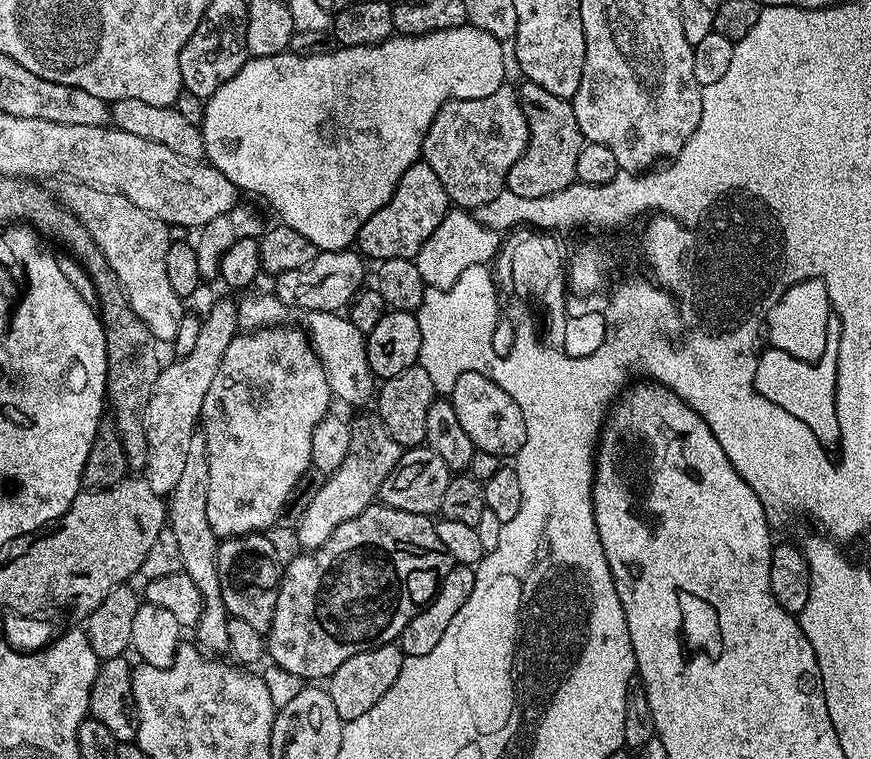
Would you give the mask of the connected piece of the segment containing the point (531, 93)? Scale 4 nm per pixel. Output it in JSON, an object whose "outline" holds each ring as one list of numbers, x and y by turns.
{"outline":[[531,82,521,85,518,95,528,123,528,145,524,156,514,162,506,188,518,194,518,198,546,198,577,183,578,154,582,154,586,141,578,126,578,118,574,118,571,100,558,98,550,94,550,90,542,90,542,86]]}

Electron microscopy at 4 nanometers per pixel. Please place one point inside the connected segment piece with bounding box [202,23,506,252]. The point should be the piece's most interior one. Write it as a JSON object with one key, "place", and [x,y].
{"place":[325,139]}

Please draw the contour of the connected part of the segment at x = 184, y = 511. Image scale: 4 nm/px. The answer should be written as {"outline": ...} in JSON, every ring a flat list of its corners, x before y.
{"outline":[[198,430,190,438,190,450,186,453,186,467,182,469,178,486,174,486,171,496,167,497,167,523,172,529,174,538,178,538,181,569,191,578,194,586,198,586,204,599,204,613,200,615,200,622,194,629,194,635,197,636,195,639,205,649,224,650,228,647,226,626,230,617,220,597,220,579,216,569,218,537,214,534,214,530,210,530,210,518,206,518,206,494,210,494,210,462,206,450,206,438,203,431]]}

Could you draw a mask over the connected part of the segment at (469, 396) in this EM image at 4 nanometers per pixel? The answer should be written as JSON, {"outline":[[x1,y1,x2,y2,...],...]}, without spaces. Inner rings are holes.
{"outline":[[477,372,462,374,462,378,454,382,450,399,454,414,458,414,458,422,462,422,462,430,470,434,470,442,477,450,501,458,512,458,526,442,526,422,518,402,514,402,514,398,510,398,510,394,506,394,506,390,490,378]]}

